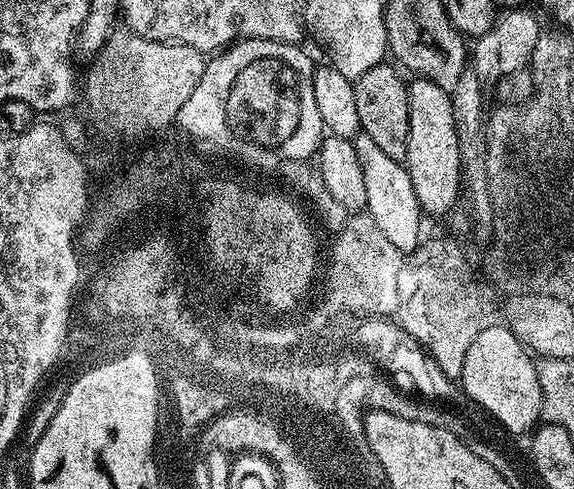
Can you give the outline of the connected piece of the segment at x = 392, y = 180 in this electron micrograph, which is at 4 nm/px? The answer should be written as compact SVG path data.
M366 135L357 136L354 143L358 150L358 162L362 165L362 175L366 181L367 215L372 216L374 222L378 222L382 234L386 234L386 238L394 246L398 246L400 252L405 254L415 252L422 243L422 237L420 237L422 213L418 194L414 194L414 182L410 182L407 167L401 161L388 157Z

